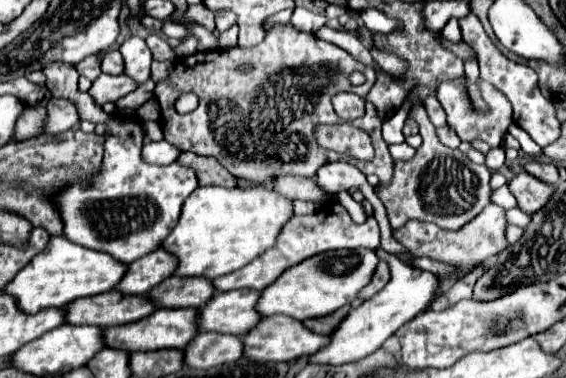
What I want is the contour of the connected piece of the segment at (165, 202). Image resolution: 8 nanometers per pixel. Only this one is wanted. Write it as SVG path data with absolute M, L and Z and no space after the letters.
M48 63L44 67L46 87L54 97L66 97L78 109L80 119L94 124L105 123L104 159L98 173L90 179L74 179L62 193L58 193L58 213L62 213L64 237L76 245L110 253L124 265L144 257L146 253L158 249L164 237L174 229L180 217L180 209L186 197L198 187L192 169L178 163L160 167L142 161L140 149L144 141L144 131L138 117L116 117L105 113L94 105L88 93L78 91L76 75L78 71L66 63Z

